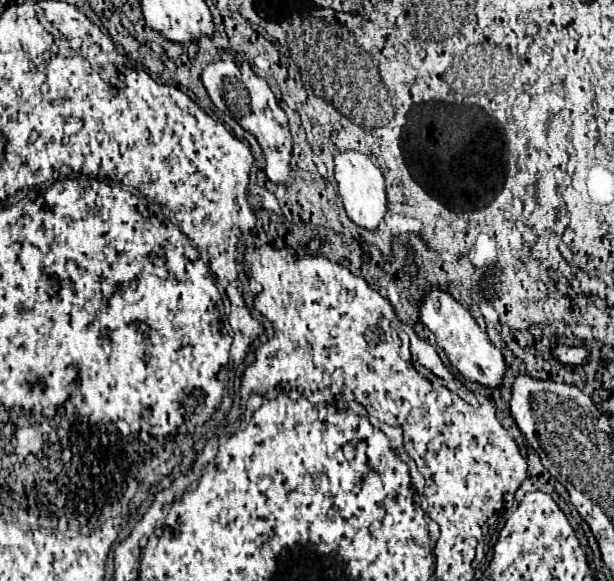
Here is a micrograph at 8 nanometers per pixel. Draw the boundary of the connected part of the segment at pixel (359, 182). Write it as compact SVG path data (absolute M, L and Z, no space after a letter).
M337 152L335 154L335 180L337 180L337 192L343 200L347 216L369 230L375 230L381 222L381 218L387 212L385 202L385 180L381 170L371 162L369 156L359 152Z

